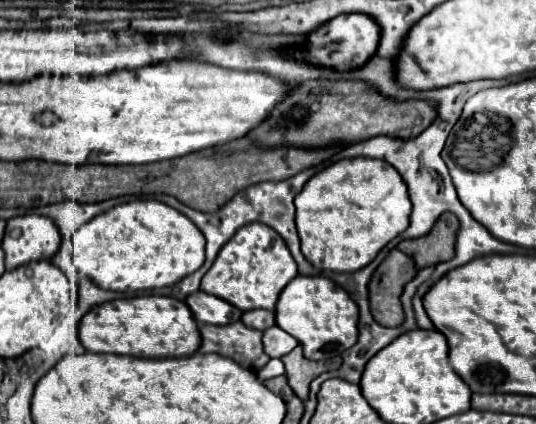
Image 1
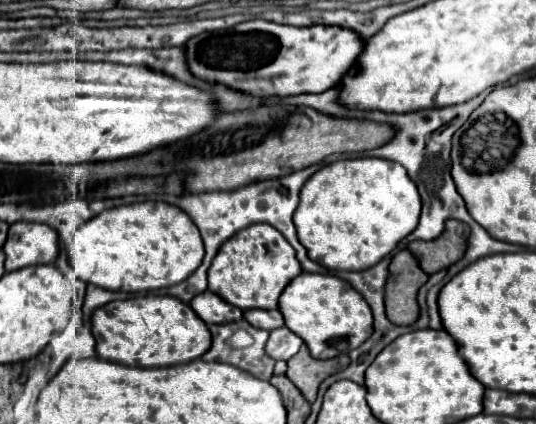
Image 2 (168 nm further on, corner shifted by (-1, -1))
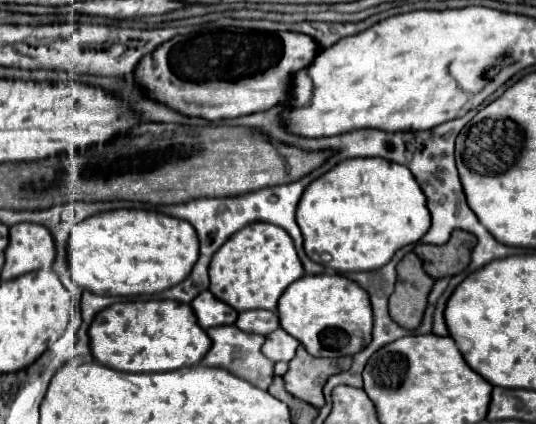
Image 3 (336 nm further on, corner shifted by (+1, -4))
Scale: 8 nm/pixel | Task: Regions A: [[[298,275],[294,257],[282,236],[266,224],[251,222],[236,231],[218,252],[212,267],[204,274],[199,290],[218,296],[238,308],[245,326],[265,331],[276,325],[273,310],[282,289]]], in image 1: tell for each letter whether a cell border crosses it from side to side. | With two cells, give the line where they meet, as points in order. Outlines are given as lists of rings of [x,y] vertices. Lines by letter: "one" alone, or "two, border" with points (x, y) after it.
A: two, border (272, 311), (255, 308), (248, 309), (242, 313)

